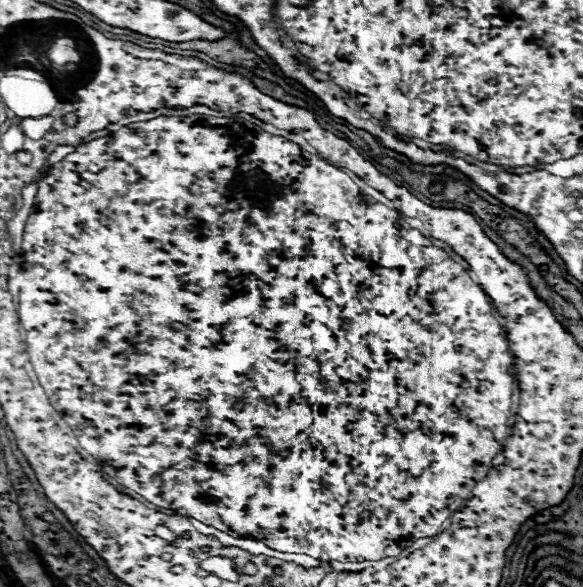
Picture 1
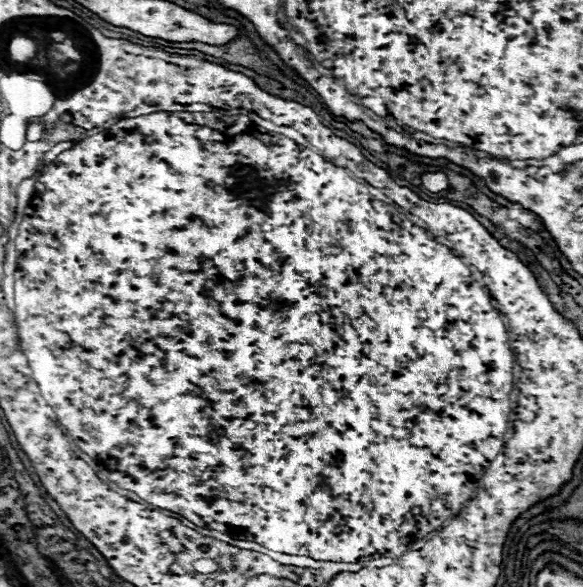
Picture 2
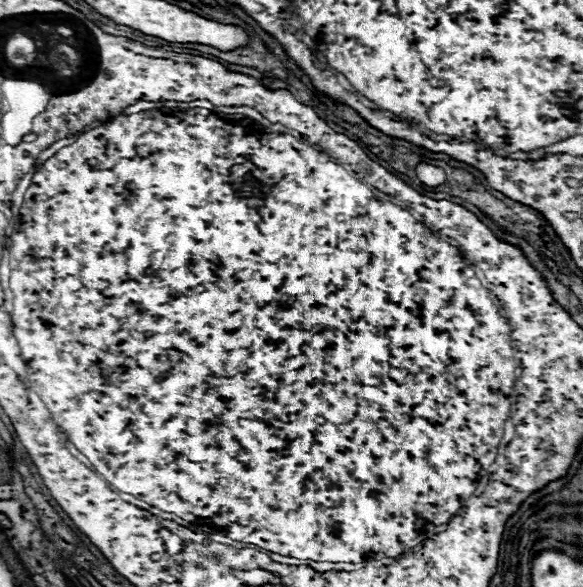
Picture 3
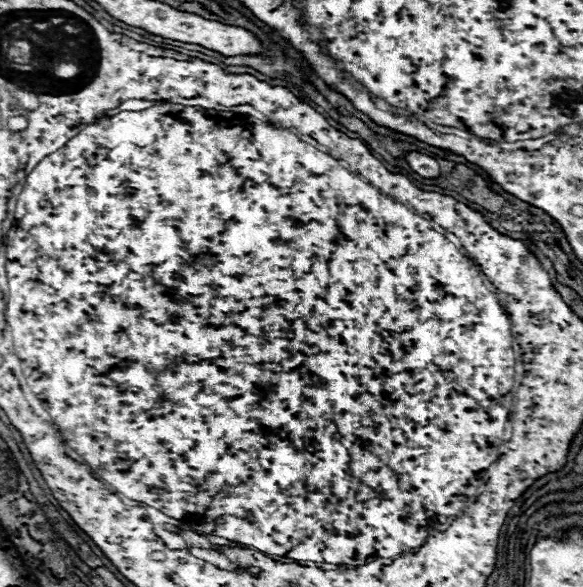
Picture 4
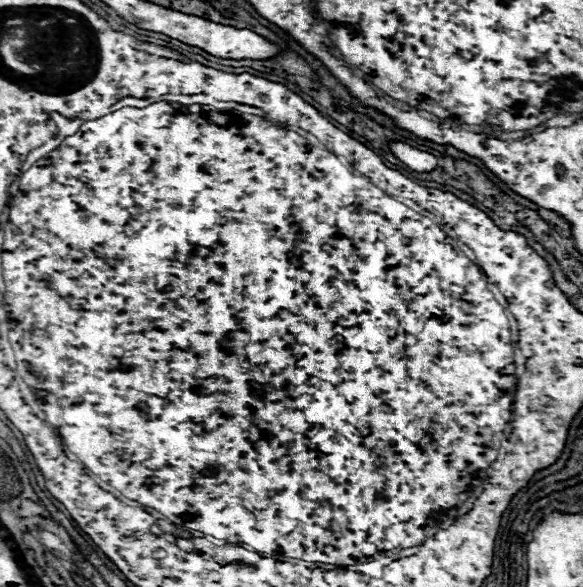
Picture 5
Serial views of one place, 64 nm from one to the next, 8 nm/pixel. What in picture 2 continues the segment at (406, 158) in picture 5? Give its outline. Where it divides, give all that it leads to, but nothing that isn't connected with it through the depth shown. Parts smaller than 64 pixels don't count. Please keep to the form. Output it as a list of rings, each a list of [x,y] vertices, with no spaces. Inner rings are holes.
[[[424,172],[422,174],[422,184],[430,190],[430,192],[440,192],[448,188],[448,180],[444,172]]]

